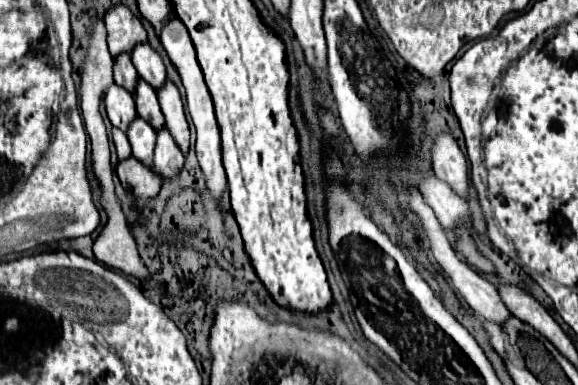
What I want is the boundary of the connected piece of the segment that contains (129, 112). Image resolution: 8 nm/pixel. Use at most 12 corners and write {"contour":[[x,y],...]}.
{"contour":[[116,84],[104,104],[112,126],[126,132],[138,116],[134,98]]}

